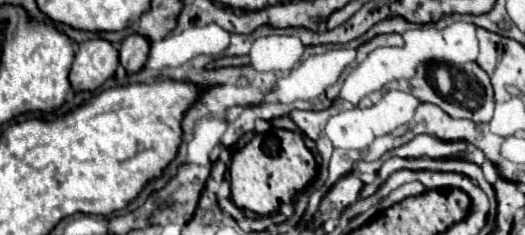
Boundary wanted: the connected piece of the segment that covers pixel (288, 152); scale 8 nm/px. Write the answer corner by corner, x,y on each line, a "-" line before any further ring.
271,129
267,133
255,133
255,137
231,157
229,185
231,201
237,207
249,209
257,215
273,215
279,205
289,203
297,191
301,191
315,175
315,159
305,147
299,133
287,129

